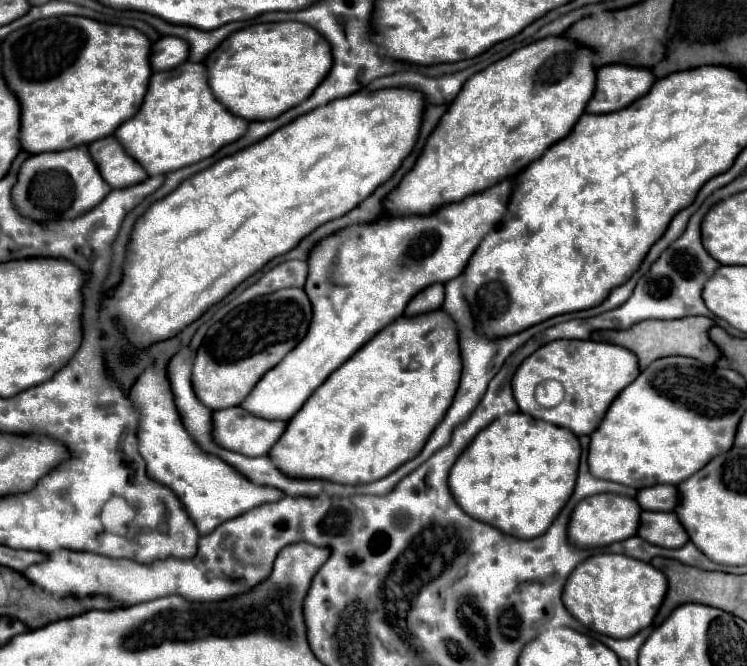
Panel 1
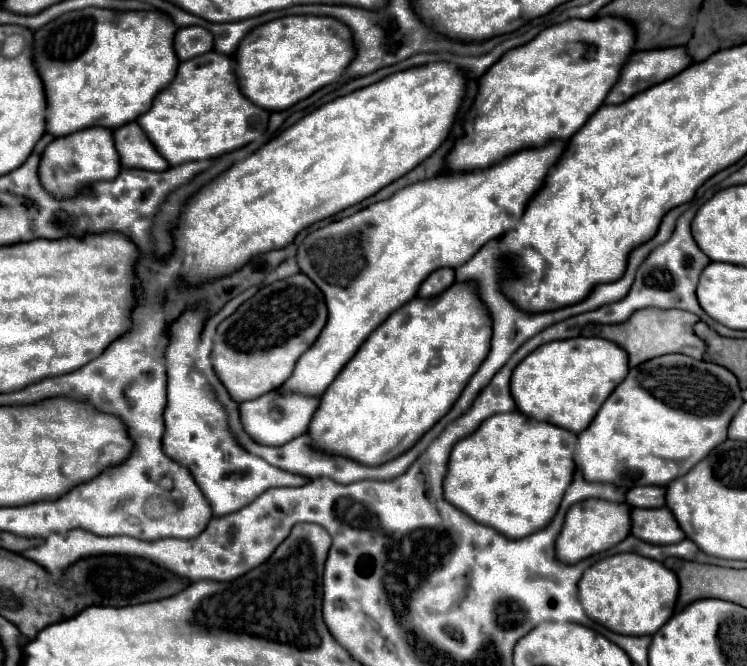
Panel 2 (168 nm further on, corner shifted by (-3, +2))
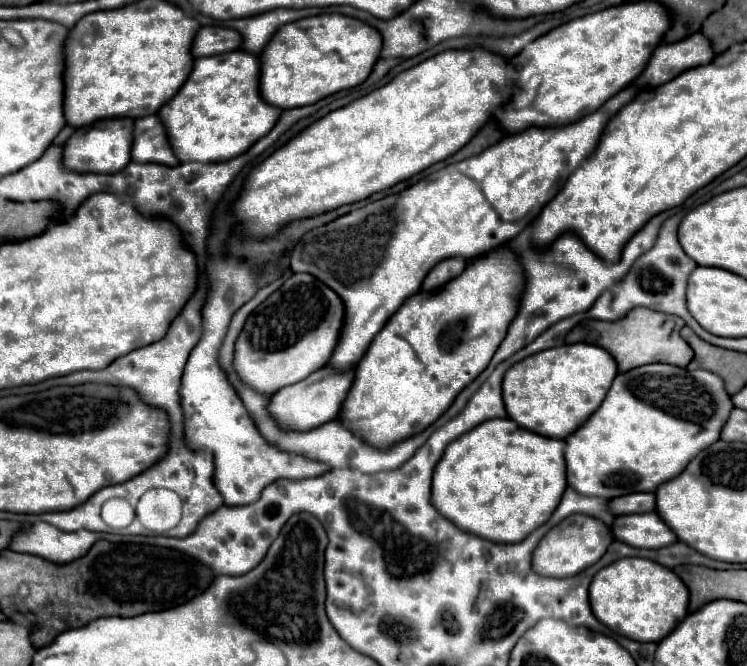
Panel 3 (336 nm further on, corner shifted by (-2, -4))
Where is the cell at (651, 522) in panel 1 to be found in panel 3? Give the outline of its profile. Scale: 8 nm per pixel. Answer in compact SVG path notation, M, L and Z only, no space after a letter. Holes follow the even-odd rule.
M657 512L617 516L611 532L615 540L621 540L633 548L665 548L677 542L677 536Z

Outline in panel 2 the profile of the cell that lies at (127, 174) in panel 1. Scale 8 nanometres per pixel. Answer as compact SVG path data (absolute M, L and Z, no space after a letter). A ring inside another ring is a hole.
M136 122L124 124L114 132L114 146L122 168L148 168L152 172L164 172L168 168L168 162L156 152Z

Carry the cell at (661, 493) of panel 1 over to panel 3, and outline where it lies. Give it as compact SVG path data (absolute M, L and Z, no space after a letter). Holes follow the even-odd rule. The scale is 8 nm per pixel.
M645 492L645 494L627 494L623 498L615 498L607 502L609 510L619 516L619 514L639 514L639 512L653 512L655 510L655 494Z

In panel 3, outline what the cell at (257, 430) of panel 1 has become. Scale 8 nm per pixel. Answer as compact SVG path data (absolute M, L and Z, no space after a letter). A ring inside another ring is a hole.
M321 368L321 370L313 372L311 376L307 376L305 380L295 382L295 384L285 386L283 390L275 392L275 396L271 398L271 406L269 406L271 414L287 428L295 428L295 430L317 428L323 422L329 422L339 416L353 380L355 380L353 368L347 372L337 372L333 368Z

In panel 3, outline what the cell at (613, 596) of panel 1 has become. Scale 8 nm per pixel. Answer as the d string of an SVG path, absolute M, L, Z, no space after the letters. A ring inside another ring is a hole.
M621 558L601 568L589 586L593 614L613 632L637 642L661 642L687 616L687 598L683 580L647 558Z

